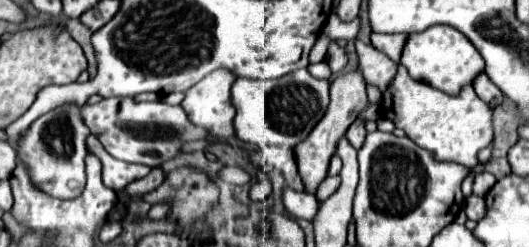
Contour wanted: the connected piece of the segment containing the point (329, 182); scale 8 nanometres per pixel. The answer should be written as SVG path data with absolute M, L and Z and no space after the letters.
M326 177L326 179L318 185L318 189L316 189L316 199L322 203L322 201L326 201L336 189L338 189L338 177Z

